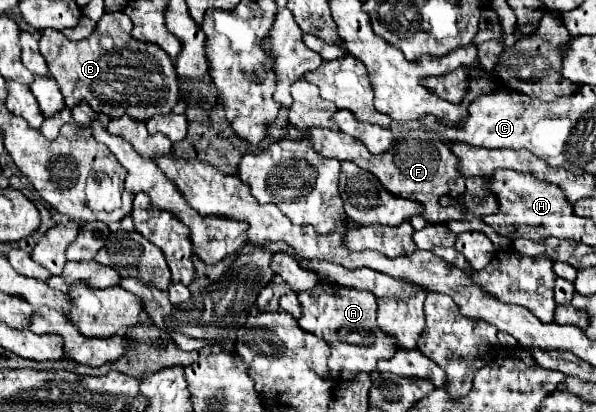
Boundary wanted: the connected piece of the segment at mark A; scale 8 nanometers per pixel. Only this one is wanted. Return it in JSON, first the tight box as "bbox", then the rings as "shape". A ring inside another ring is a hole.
{"bbox":[299,285,397,385],"shape":[[[327,285],[311,289],[311,293],[299,293],[303,313],[299,317],[299,325],[305,331],[313,331],[317,327],[317,335],[321,335],[329,347],[329,375],[335,385],[351,385],[359,373],[377,371],[377,363],[383,359],[391,359],[397,351],[395,341],[387,337],[377,325],[377,297],[373,293],[359,293],[355,289],[341,289],[341,293],[331,293]],[[369,343],[369,345],[359,345]]]}

